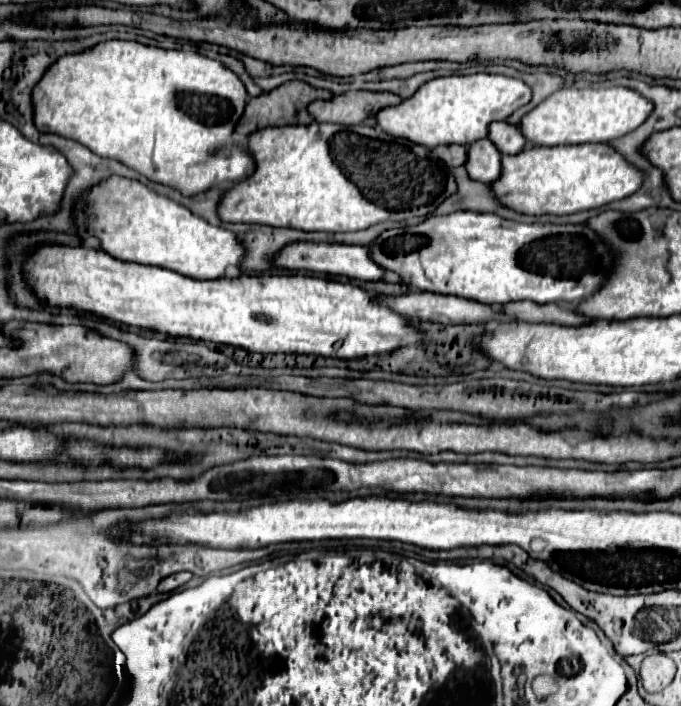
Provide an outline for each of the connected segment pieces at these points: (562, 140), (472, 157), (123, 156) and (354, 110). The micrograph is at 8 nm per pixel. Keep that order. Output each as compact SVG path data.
M608 86L608 88L562 88L548 96L540 106L522 118L522 134L538 146L558 146L558 144L584 144L584 142L612 142L624 134L636 130L650 112L654 104L642 98L632 88Z
M478 140L468 148L468 162L466 162L468 176L472 180L494 184L502 174L502 154L500 150L488 140Z
M108 40L104 44L94 46L92 50L84 52L84 54L62 56L56 64L50 66L50 70L44 74L44 78L36 84L32 96L34 96L34 124L36 124L36 128L40 132L54 132L54 134L66 136L70 140L78 140L80 144L90 148L94 154L104 156L104 158L122 160L126 166L138 170L148 180L160 182L160 184L166 184L166 186L172 186L172 188L178 188L184 196L206 192L212 186L222 184L222 182L240 182L240 180L248 178L252 174L252 170L256 170L256 162L254 162L252 154L248 154L248 150L244 146L240 146L238 142L234 142L234 138L232 138L232 134L236 130L236 124L240 122L242 112L246 108L246 100L248 100L246 86L228 66L224 66L222 62L212 60L208 56L202 56L198 52L164 50L164 48L158 48L158 46L144 46L140 42Z
M346 92L334 96L332 100L316 100L310 104L310 114L318 122L334 122L334 124L362 124L366 118L378 114L378 110L388 106L398 106L402 102L400 96L392 92Z

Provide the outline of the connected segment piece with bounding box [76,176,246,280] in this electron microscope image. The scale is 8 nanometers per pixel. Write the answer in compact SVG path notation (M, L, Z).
M110 176L90 188L88 198L76 210L76 224L82 238L100 236L102 250L118 260L156 264L200 280L224 278L228 266L240 270L246 258L242 238L234 232L208 224L186 206L150 190L138 180L120 176Z

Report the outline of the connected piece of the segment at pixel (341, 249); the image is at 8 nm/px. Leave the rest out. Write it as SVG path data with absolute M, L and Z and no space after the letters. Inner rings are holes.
M294 242L286 246L278 256L276 256L278 268L288 268L288 270L308 270L308 272L320 272L320 274L338 274L338 276L348 276L354 280L366 280L366 282L376 282L384 278L384 268L370 258L370 248L368 246L356 246L356 244L316 244L316 242Z

